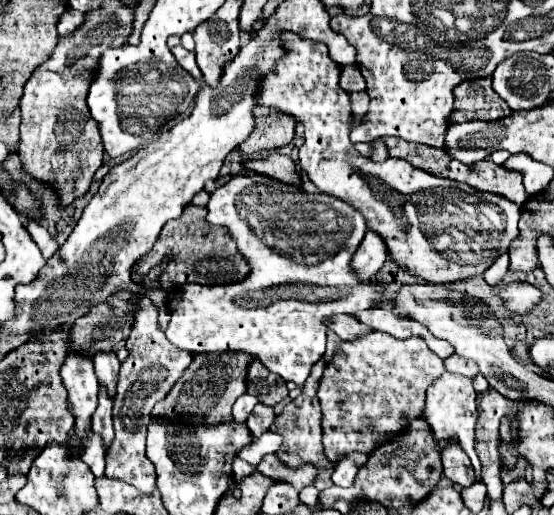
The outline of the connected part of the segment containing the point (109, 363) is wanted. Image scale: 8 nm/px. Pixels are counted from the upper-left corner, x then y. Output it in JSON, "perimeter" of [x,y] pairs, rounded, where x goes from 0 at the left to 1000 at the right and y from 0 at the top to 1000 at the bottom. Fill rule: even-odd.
{"perimeter":[[[175,683],[168,691],[171,703],[171,726],[179,734],[179,746],[186,746],[197,765],[208,765],[208,742],[215,730],[215,695],[208,691],[208,683]]]}

